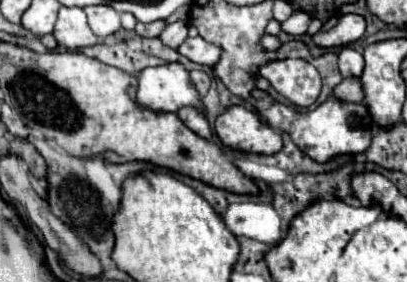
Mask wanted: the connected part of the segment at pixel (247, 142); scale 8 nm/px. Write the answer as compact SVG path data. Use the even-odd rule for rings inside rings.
M240 105L226 109L216 119L214 129L220 141L234 151L274 155L282 149L280 133L264 125L252 111Z

